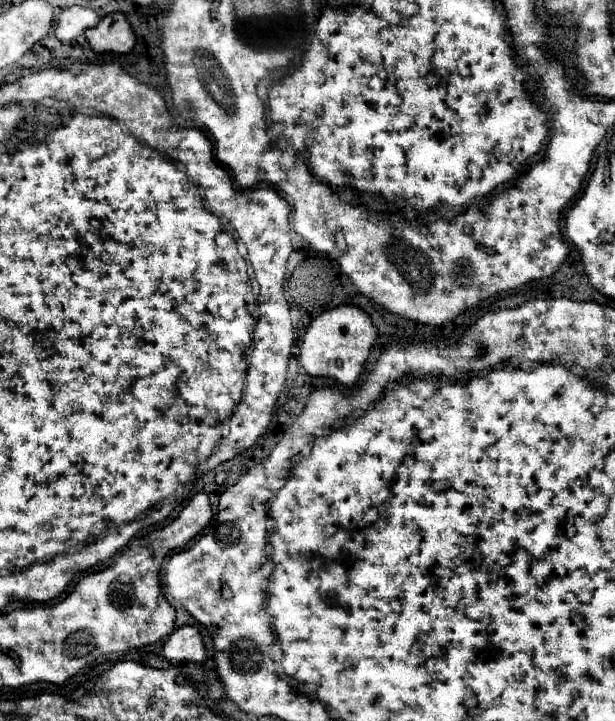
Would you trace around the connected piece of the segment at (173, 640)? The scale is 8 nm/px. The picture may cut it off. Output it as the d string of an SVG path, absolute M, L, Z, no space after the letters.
M178 627L164 643L162 653L172 663L182 663L182 661L202 663L206 659L202 635L196 627Z

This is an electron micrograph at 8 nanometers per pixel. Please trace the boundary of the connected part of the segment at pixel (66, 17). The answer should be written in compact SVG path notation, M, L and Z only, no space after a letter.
M68 7L54 23L54 35L60 41L72 41L84 33L84 29L100 23L100 17L90 7Z

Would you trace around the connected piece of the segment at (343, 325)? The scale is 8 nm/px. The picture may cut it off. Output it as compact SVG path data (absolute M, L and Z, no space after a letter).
M340 305L320 313L308 327L300 345L300 363L312 377L328 377L336 379L344 387L354 387L364 363L370 357L374 341L378 337L376 327L370 317L354 305Z

